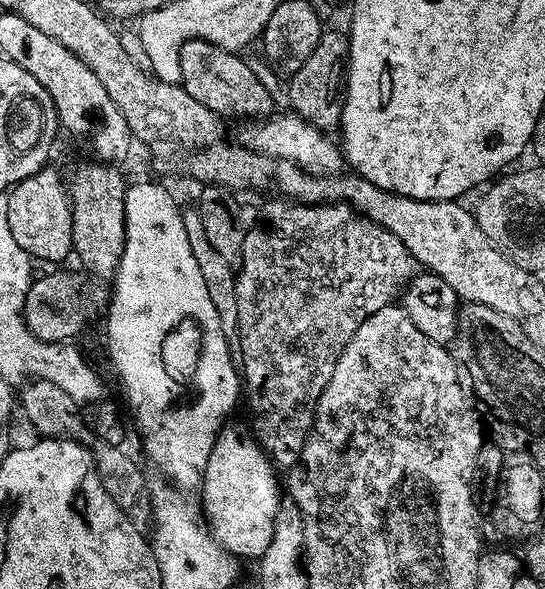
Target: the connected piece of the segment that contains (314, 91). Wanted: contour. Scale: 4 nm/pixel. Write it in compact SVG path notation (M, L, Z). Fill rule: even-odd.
M321 31L318 46L298 66L296 72L287 77L288 105L296 115L301 116L307 124L314 126L319 132L332 134L340 126L340 105L342 103L342 81L346 76L348 62L348 37L343 31Z

